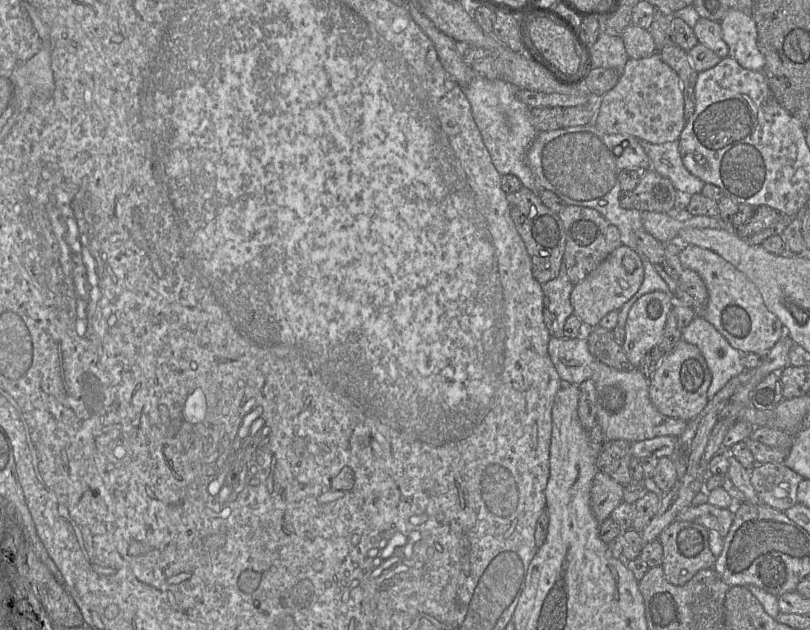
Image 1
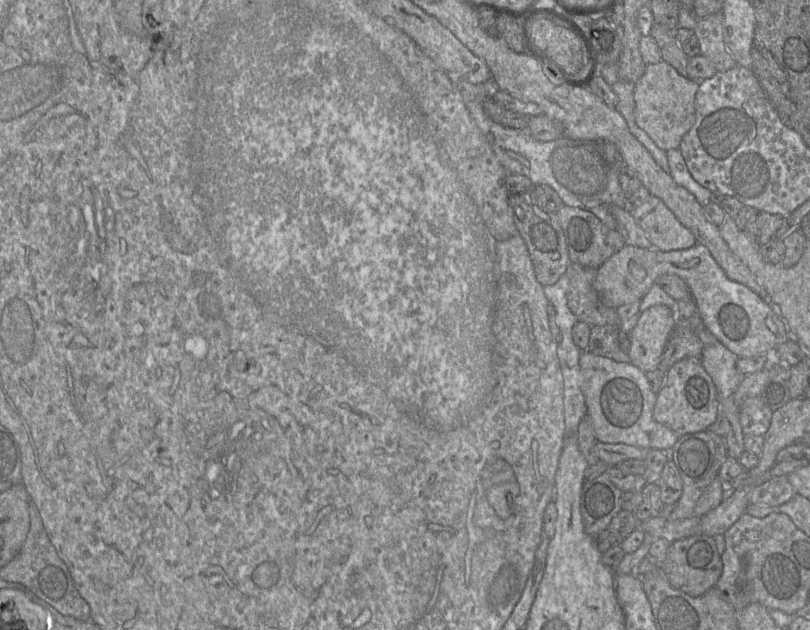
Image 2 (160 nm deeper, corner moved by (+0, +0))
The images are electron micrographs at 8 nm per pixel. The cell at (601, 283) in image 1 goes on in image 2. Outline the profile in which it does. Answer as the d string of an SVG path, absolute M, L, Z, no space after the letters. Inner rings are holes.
M699 243L688 249L671 251L624 245L596 269L593 287L604 306L617 308L640 300L664 274L677 275L687 283L703 326L738 357L771 356L780 344L792 337L777 309L744 284L729 279L709 249Z

